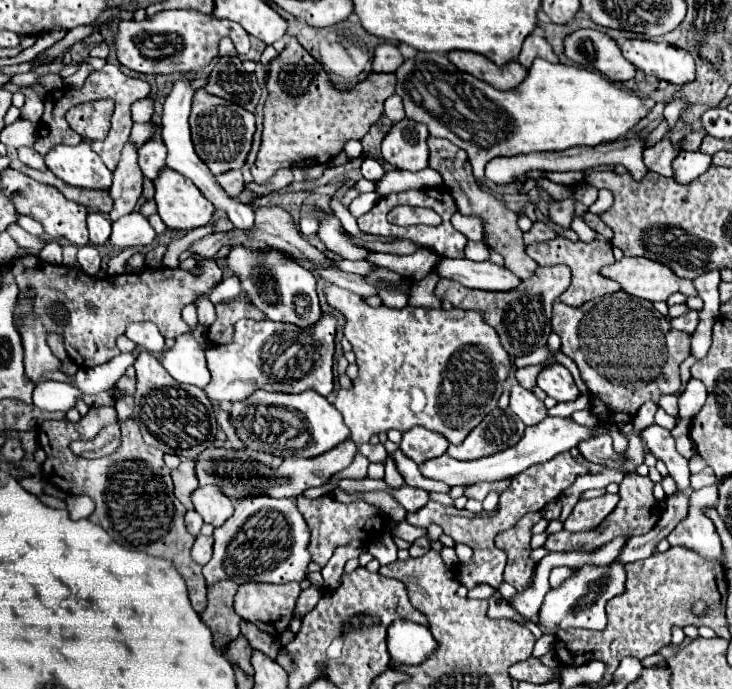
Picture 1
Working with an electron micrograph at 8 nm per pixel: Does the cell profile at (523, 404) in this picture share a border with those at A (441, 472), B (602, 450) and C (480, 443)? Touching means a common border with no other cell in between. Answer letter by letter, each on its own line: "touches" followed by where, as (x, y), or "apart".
A: touches (539, 422)
B: apart
C: touches (518, 417)

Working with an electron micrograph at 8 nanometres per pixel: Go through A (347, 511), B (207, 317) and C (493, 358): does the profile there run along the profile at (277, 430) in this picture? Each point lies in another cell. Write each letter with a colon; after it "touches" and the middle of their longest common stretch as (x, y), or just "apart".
A: apart
B: apart
C: touches (342, 418)

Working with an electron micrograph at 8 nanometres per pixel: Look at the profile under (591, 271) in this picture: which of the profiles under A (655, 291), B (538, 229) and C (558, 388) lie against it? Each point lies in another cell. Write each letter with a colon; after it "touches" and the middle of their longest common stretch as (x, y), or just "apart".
A: touches (606, 275)
B: touches (541, 241)
C: apart

